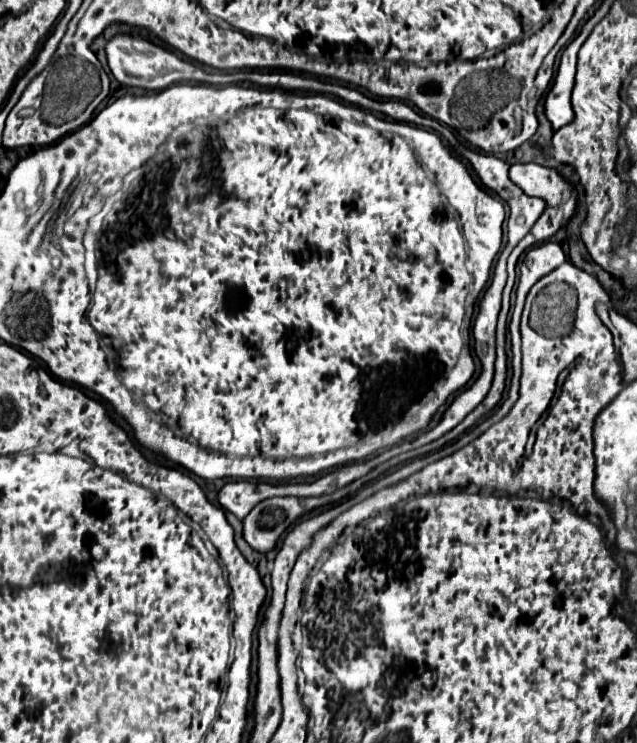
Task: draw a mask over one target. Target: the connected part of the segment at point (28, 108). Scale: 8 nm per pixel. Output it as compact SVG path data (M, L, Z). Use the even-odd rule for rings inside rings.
M31 81L7 117L3 145L45 147L57 139L59 129L55 129L55 125L43 125L43 121L39 121L39 81Z

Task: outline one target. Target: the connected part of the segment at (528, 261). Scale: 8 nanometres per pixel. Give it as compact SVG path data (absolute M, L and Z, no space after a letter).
M541 243L539 247L533 247L527 251L523 263L521 263L521 275L519 275L519 287L517 287L517 301L515 301L515 309L511 319L519 321L521 319L521 311L523 311L523 303L525 297L529 293L529 289L547 273L551 273L553 269L557 269L559 265L565 263L565 253L557 243Z

